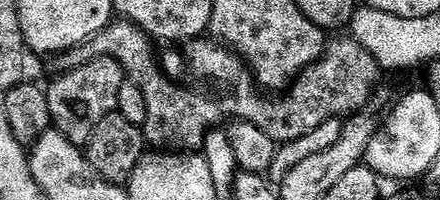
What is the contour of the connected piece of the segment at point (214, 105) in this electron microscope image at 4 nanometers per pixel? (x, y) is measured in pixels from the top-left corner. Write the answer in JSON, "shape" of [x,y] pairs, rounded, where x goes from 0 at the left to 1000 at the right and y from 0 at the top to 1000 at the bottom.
{"shape":[[[282,95],[259,100],[205,205],[157,250],[152,325],[157,345],[177,345],[220,285],[250,285],[270,310],[286,390],[325,455],[325,495],[334,515],[334,595],[325,630],[332,730],[398,770],[450,760],[464,730],[468,665],[523,595],[566,605],[627,715],[684,695],[745,600],[784,595],[823,560],[836,530],[830,520],[857,400],[870,380],[855,295],[820,245],[811,210],[800,195],[766,205],[759,225],[755,210],[741,240],[736,285],[693,345],[666,410],[661,460],[648,475],[659,485],[630,515],[607,515],[575,470],[580,410],[539,270],[482,200],[466,200],[441,195],[425,225],[425,365],[430,385],[439,380],[432,445],[409,445],[409,420],[375,380],[352,310],[352,265],[348,285],[350,210],[339,170]]]}

